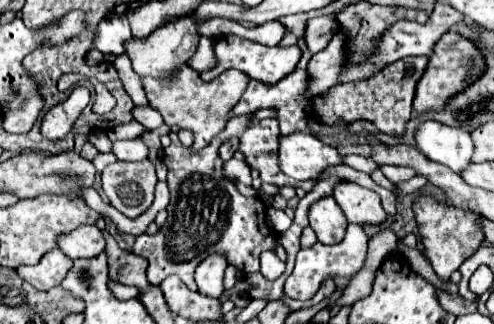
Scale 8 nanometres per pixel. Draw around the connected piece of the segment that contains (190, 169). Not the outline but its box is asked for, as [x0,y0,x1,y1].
[132,114,274,290]

